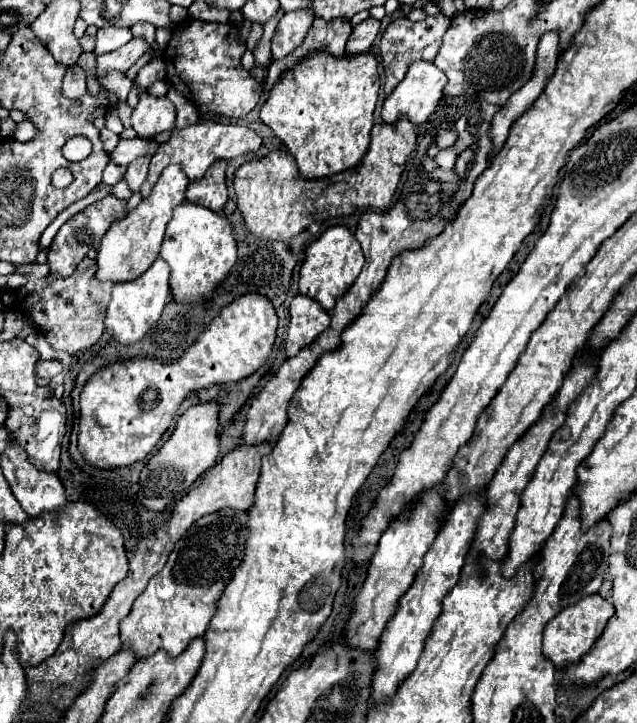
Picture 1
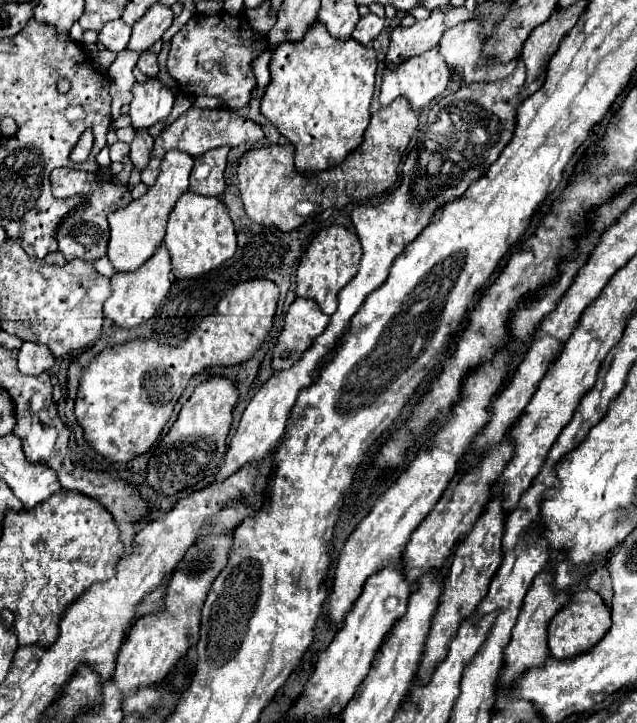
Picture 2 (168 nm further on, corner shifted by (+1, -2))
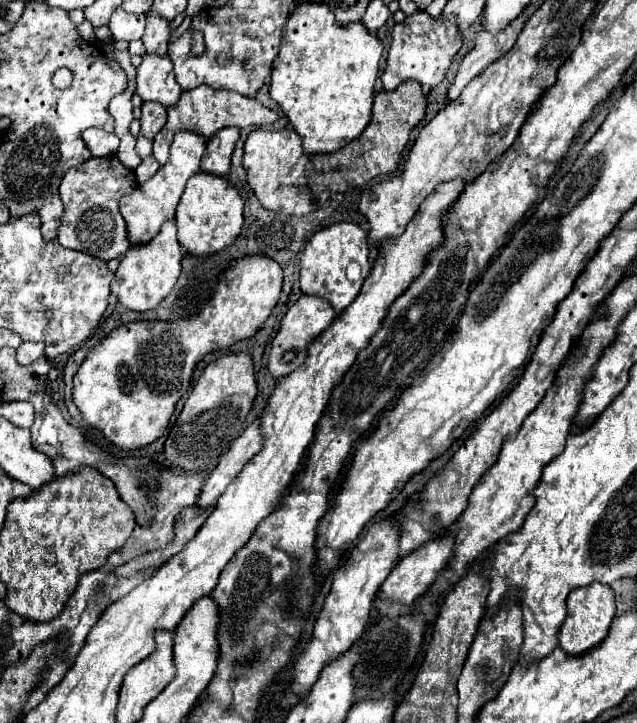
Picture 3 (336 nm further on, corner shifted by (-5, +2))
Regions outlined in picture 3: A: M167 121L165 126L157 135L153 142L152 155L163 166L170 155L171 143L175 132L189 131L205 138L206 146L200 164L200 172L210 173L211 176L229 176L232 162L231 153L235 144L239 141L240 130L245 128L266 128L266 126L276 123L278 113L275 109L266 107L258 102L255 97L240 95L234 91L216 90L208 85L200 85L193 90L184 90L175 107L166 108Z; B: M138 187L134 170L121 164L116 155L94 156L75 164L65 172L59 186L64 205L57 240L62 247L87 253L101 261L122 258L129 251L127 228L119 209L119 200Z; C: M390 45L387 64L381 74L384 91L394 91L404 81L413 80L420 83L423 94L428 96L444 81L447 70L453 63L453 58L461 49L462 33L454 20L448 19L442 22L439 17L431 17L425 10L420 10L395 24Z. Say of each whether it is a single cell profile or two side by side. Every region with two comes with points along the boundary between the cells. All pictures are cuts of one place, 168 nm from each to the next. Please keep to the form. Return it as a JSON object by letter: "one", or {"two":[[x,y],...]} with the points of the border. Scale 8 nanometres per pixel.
{"A":{"two":[[239,130],[235,126],[226,126],[206,140]]},"B":"one","C":"one"}

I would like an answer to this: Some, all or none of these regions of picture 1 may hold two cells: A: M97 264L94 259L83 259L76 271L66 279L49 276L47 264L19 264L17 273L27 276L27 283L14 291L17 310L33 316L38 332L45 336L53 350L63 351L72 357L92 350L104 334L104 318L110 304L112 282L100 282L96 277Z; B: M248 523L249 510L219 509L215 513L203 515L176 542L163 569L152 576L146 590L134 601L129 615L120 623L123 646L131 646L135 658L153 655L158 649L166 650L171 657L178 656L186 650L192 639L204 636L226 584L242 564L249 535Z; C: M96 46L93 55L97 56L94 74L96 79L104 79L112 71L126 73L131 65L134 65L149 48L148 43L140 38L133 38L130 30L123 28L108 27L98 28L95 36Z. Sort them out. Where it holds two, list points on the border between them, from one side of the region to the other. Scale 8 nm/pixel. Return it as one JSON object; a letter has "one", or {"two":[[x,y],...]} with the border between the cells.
{"A":"one","B":"one","C":{"two":[[132,37],[115,50],[110,50],[97,56]]}}

